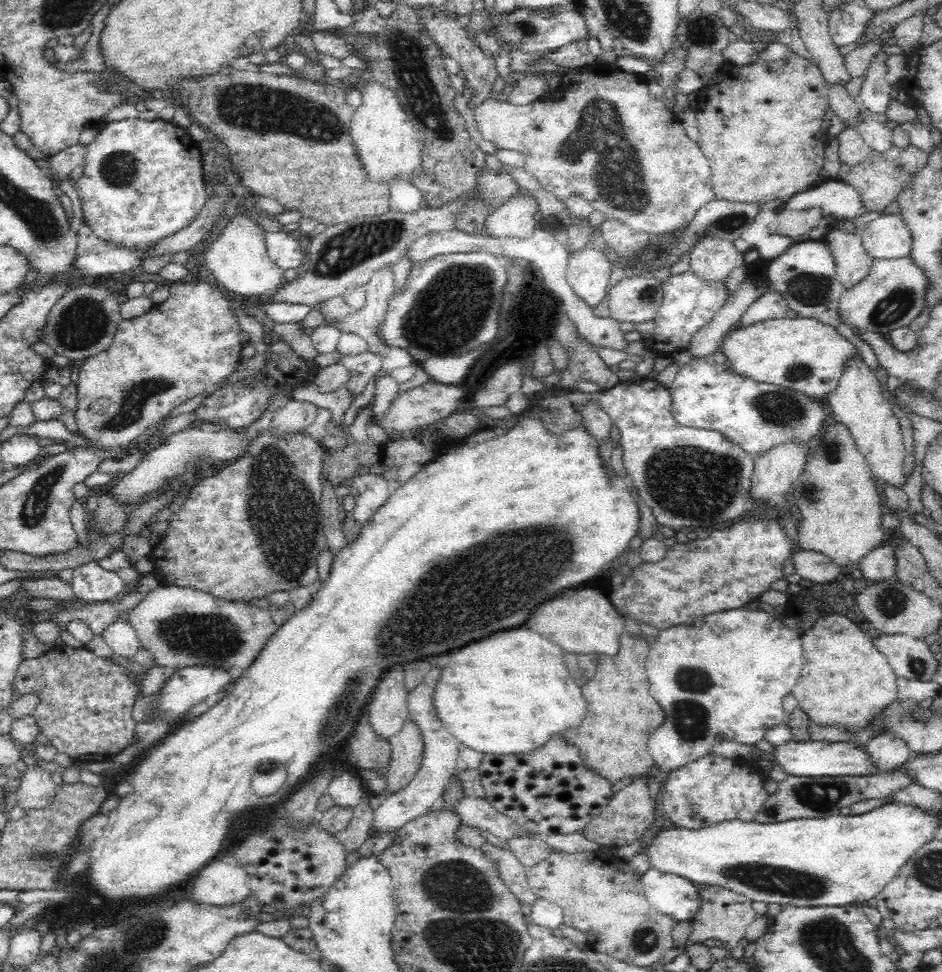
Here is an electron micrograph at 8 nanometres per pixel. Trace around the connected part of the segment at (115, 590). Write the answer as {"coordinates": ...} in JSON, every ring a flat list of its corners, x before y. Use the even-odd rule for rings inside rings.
{"coordinates":[[98,561,88,562,73,569,73,593,84,603,113,602,121,598,127,584,115,571,102,570]]}

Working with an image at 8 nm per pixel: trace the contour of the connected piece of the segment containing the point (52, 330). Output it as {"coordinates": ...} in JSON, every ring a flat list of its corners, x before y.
{"coordinates":[[75,284,54,303,44,328,37,332,37,340,54,350,54,354,66,356,70,361,95,356,110,348,122,316,121,303,106,288]]}

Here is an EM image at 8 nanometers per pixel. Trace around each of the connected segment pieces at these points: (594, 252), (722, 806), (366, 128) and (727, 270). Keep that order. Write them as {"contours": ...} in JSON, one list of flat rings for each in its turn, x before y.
{"contours":[[[592,245,582,250,569,249,566,282,593,309,605,298,608,288,612,266,605,253]],[[708,754,671,771,664,778,659,806,676,827,697,829,728,819,754,821,758,810,769,798,762,786,765,779,754,772,754,768,743,764,741,758,727,759]],[[374,78,354,84,362,92,362,104,353,109,350,136,369,177,386,183,394,176,413,180,414,170,421,163,420,149,416,129,403,109,400,99,388,85]],[[698,236,694,242,694,248,691,250,690,269,704,280,724,281,736,268,738,260,738,250,734,248,733,242,717,236]]]}

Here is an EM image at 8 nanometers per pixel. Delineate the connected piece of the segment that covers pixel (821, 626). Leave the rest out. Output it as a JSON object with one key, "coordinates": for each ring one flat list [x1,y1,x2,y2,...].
{"coordinates":[[830,614,830,616,824,616,824,618,818,618,814,624,812,624,812,628,808,630,808,632,803,631,802,634,802,648,804,648,804,666,802,666,801,676,796,684,796,688,792,690,792,695,798,701,798,706,803,710,804,714,809,717,809,721,816,722,819,726,832,726,832,724,842,724,851,730,856,730,860,732,866,728,872,719,878,712,882,712,881,710,888,706,892,701,897,700,898,686,897,686,897,676,893,672,893,669,890,667,890,664,887,662,887,659,875,648,875,644,866,636,858,626,850,620,850,618,846,618,846,616,842,616,842,614]]}

